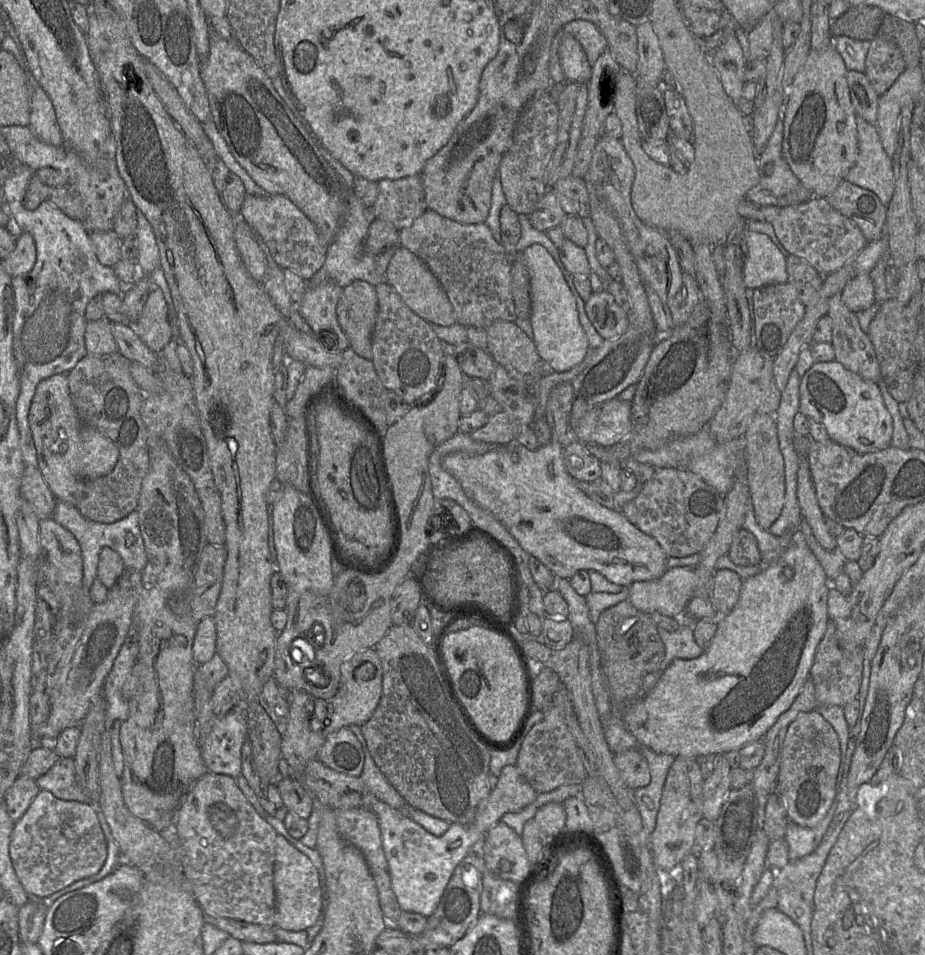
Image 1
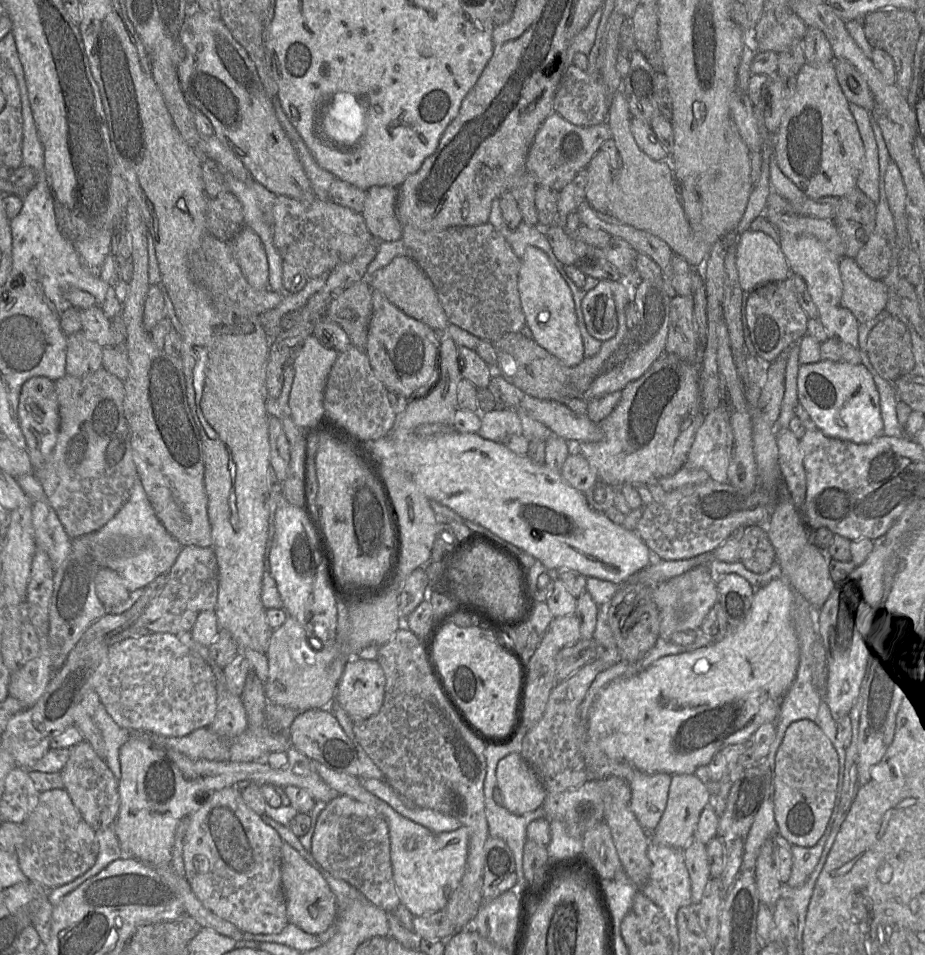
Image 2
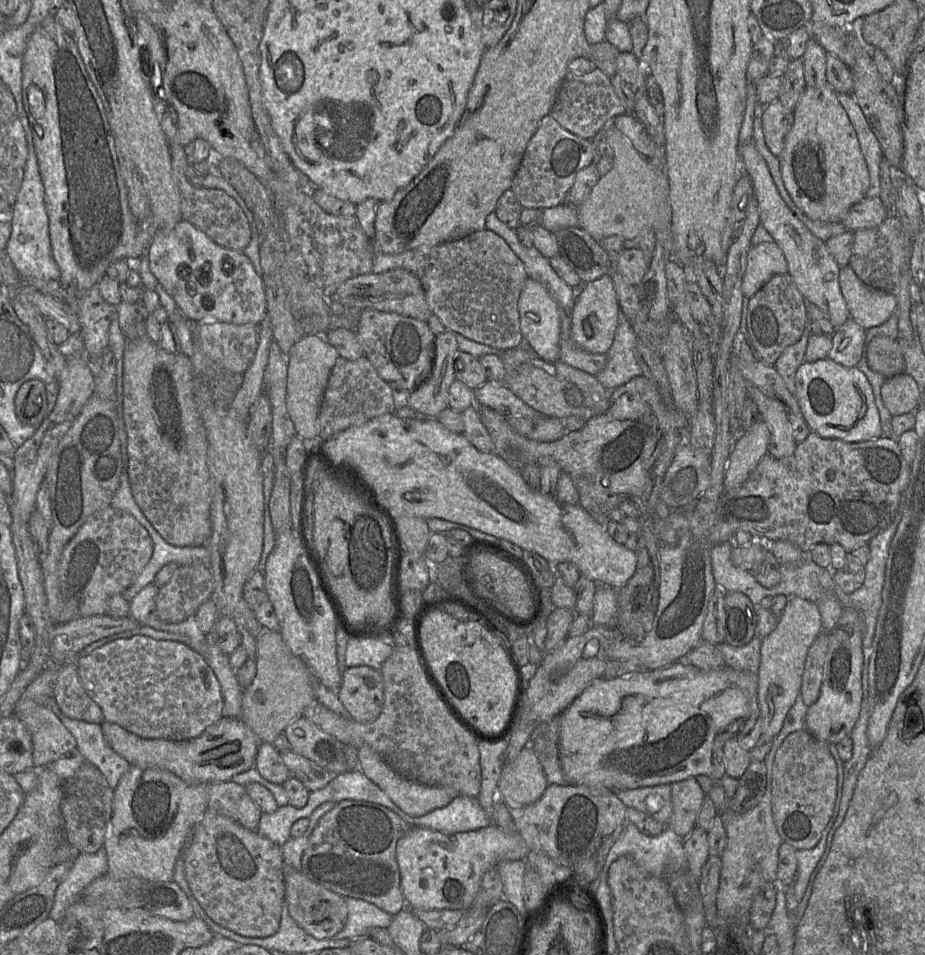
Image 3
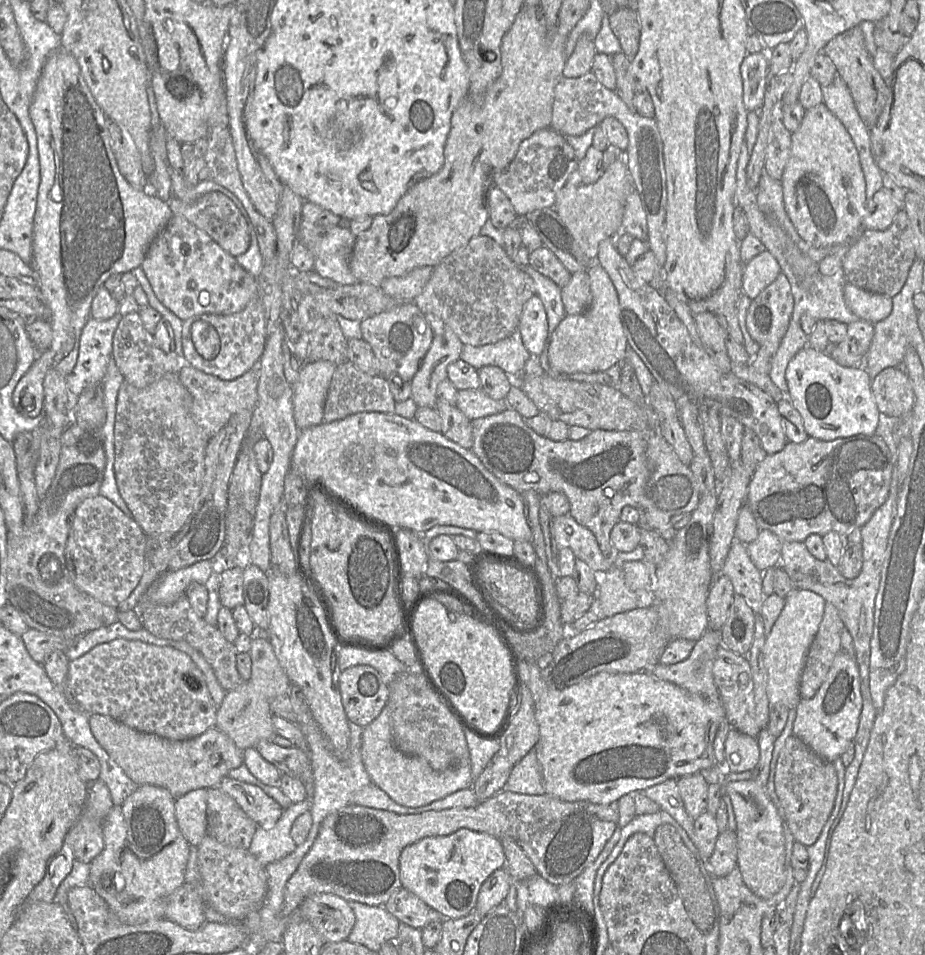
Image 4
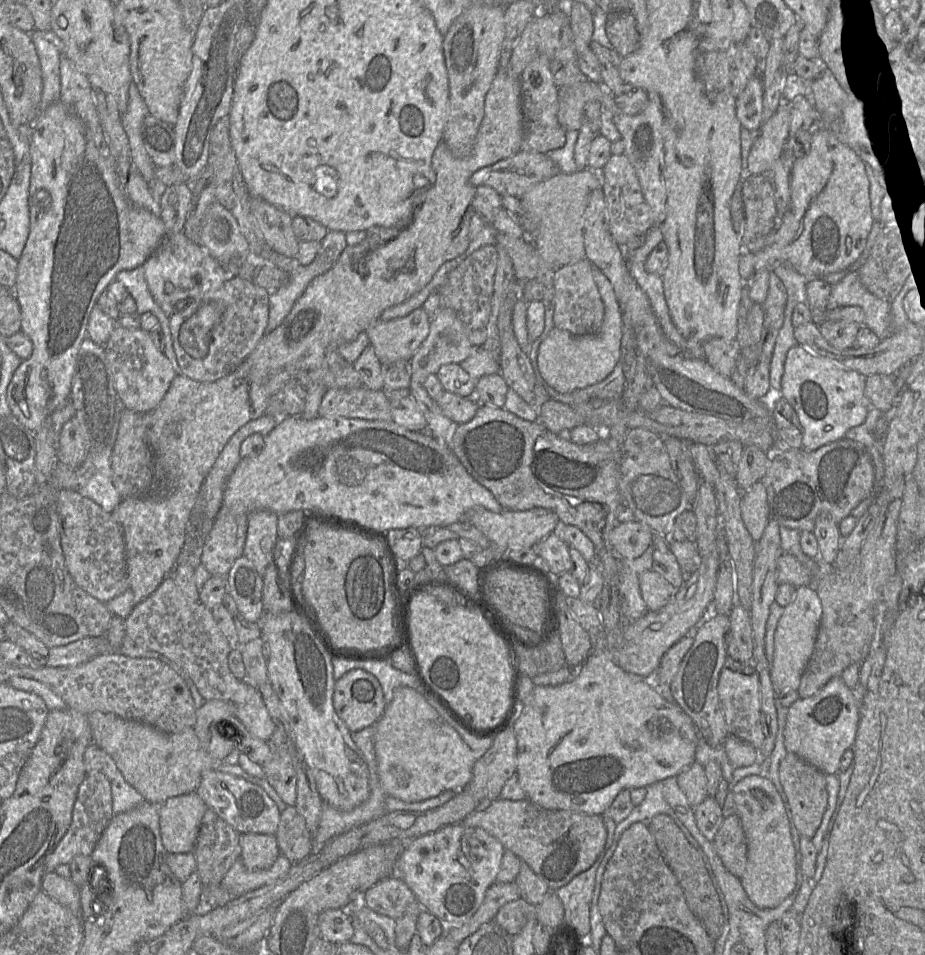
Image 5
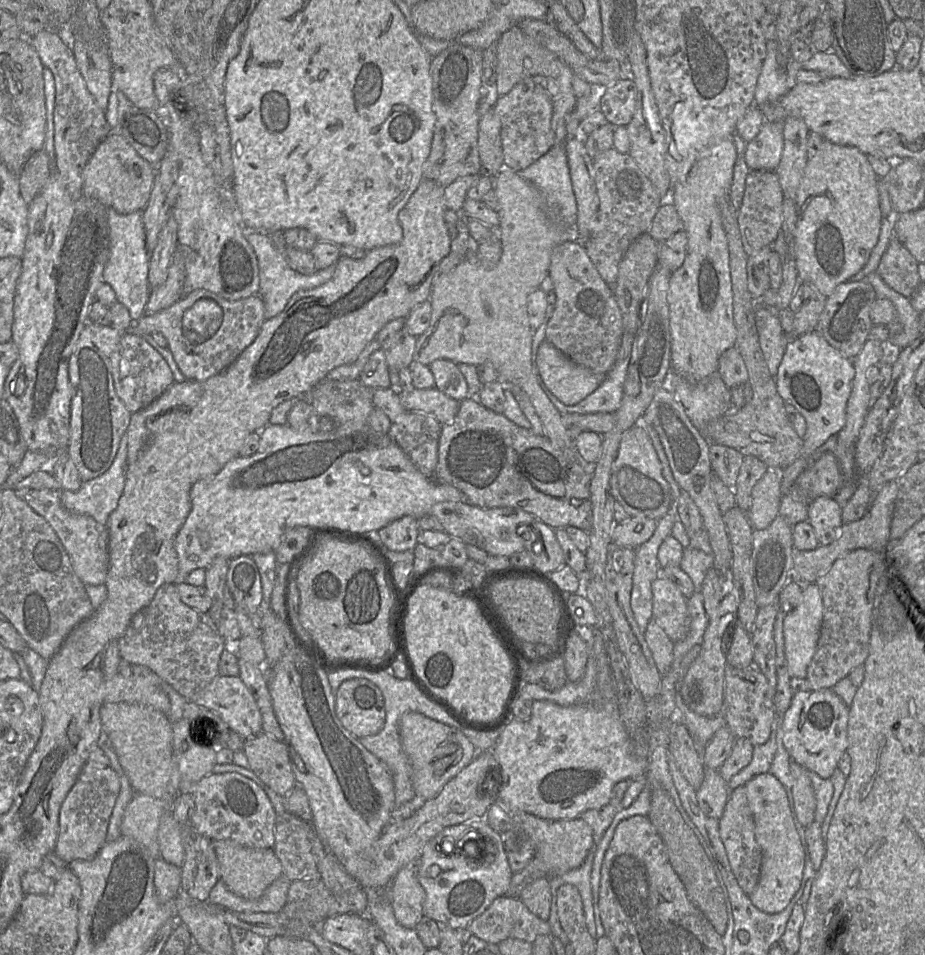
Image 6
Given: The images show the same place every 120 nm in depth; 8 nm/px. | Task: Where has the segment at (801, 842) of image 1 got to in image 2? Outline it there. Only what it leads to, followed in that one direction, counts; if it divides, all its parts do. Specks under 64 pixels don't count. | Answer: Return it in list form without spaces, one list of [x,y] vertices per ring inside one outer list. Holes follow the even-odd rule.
[[[835,799],[826,828],[815,845],[811,847],[791,845],[792,871],[786,882],[788,886],[793,888],[803,886],[816,867],[836,819],[839,803],[840,799]]]

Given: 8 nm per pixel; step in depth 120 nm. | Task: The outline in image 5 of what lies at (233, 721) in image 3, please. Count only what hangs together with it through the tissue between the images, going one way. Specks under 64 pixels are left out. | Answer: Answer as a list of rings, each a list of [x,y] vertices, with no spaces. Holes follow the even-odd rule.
[[[101,711],[87,714],[87,718],[92,742],[112,757],[125,780],[151,804],[160,805],[171,797],[195,792],[203,774],[214,770],[218,763],[201,746],[192,728],[168,734],[148,724]]]

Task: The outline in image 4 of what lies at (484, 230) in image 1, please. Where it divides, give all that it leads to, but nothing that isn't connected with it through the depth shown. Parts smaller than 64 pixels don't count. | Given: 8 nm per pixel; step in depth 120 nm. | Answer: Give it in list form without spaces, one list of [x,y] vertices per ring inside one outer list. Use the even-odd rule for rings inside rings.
[[[478,235],[433,267],[430,279],[414,303],[425,315],[433,313],[440,317],[464,345],[483,346],[496,343],[519,328],[524,304],[533,295],[536,288],[529,274],[507,256],[500,244],[488,236]]]

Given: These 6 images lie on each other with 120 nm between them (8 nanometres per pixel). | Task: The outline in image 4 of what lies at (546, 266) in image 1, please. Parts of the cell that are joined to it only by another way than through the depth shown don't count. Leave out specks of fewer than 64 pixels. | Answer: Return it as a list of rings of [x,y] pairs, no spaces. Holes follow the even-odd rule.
[[[537,294],[524,304],[518,329],[527,350],[539,356],[548,334],[548,320],[543,302]]]

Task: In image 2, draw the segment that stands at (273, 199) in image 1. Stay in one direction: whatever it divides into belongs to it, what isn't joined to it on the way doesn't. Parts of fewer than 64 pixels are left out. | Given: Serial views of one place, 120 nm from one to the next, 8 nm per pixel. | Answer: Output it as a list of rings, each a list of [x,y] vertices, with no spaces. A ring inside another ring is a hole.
[[[277,196],[273,205],[273,244],[283,262],[300,266],[308,279],[331,272],[341,263],[353,259],[373,239],[367,229],[361,213],[356,213],[331,201],[315,198],[312,202],[303,202],[288,196]]]

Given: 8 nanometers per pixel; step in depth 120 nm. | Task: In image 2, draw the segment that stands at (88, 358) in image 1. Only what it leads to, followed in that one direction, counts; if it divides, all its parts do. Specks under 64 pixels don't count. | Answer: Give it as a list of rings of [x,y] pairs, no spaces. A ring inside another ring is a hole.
[[[100,367],[85,377],[66,375],[55,381],[60,426],[56,444],[44,465],[33,473],[44,489],[46,501],[55,510],[71,539],[95,532],[108,523],[128,502],[138,477],[133,460],[131,433],[124,415],[122,380]]]

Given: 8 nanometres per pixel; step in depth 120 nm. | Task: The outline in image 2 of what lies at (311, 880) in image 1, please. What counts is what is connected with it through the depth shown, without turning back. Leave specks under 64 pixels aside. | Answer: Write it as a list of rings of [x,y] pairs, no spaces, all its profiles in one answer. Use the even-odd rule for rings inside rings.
[[[286,842],[282,843],[281,882],[285,895],[288,923],[294,924],[308,934],[317,936],[336,921],[338,917],[336,898],[323,876]]]

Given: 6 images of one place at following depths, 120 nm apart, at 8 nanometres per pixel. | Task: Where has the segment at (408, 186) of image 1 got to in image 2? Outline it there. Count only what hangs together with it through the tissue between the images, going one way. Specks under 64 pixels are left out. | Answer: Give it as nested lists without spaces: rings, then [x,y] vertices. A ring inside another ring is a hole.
[[[372,186],[366,191],[361,212],[367,229],[379,242],[399,240],[403,226],[399,222],[395,205],[398,187]]]

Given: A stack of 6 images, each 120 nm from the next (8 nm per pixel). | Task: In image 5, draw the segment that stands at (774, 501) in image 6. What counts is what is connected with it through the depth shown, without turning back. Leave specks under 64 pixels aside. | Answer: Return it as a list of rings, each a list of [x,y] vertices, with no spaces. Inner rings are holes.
[[[761,480],[742,493],[740,510],[746,529],[752,539],[759,542],[769,521],[767,492]]]

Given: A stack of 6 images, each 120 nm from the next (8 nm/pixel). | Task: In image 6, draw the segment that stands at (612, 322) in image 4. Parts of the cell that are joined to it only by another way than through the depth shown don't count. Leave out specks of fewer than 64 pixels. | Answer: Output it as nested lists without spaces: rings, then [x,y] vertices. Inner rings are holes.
[[[546,339],[538,348],[537,366],[547,388],[566,405],[578,404],[606,377],[574,363]]]

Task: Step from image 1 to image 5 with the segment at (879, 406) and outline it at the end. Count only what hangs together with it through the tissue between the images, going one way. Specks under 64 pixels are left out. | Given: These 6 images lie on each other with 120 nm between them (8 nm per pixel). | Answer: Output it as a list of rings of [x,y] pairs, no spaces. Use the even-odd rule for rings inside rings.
[[[800,344],[790,348],[780,394],[793,406],[803,427],[801,449],[814,451],[845,438],[848,430],[865,421],[870,408],[865,393],[866,377],[830,358],[814,354]]]

